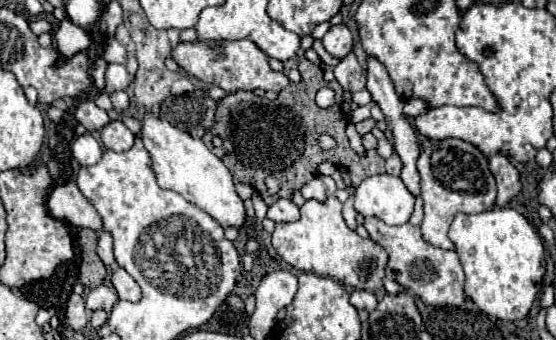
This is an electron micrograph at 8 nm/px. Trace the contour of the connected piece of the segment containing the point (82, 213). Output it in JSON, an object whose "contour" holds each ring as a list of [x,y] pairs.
{"contour":[[[73,181],[51,189],[47,197],[47,209],[55,219],[63,219],[75,227],[89,227],[95,231],[101,229],[99,213]]]}

